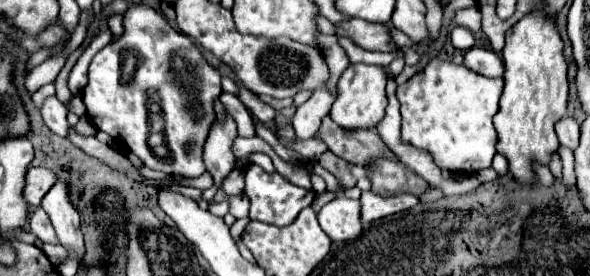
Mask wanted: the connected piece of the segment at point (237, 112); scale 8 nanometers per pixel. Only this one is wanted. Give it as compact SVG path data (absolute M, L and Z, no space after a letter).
M222 93L220 101L228 109L228 113L236 119L238 135L240 137L254 137L254 127L252 127L250 111L244 107L244 103L236 95L232 95L232 93Z

